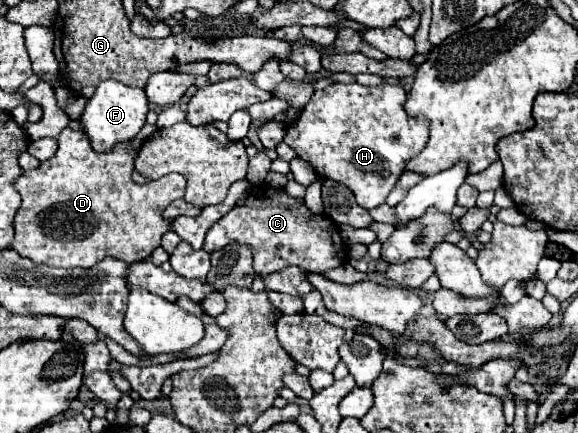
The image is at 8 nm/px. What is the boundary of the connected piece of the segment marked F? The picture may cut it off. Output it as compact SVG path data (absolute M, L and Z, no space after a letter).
M103 80L97 86L95 96L87 100L81 122L83 122L85 134L91 140L93 150L95 152L107 152L117 142L133 140L137 136L137 132L143 128L147 112L149 112L149 102L147 102L145 92L141 88L129 88L127 84L117 82L117 80Z

